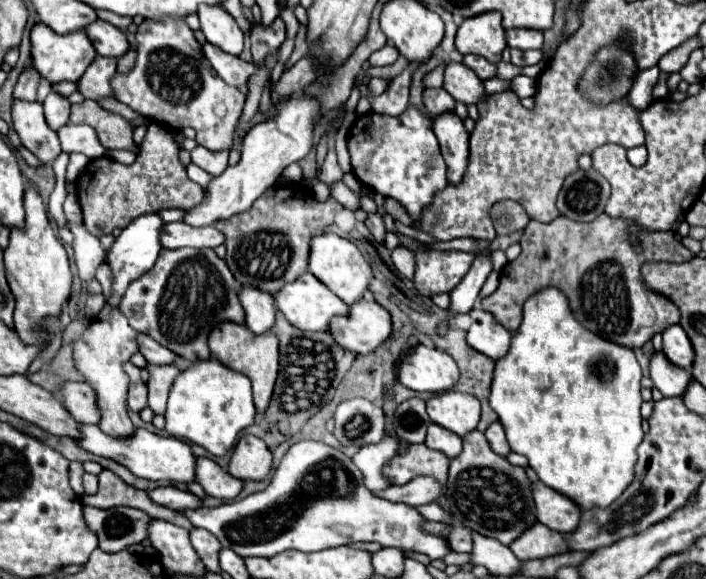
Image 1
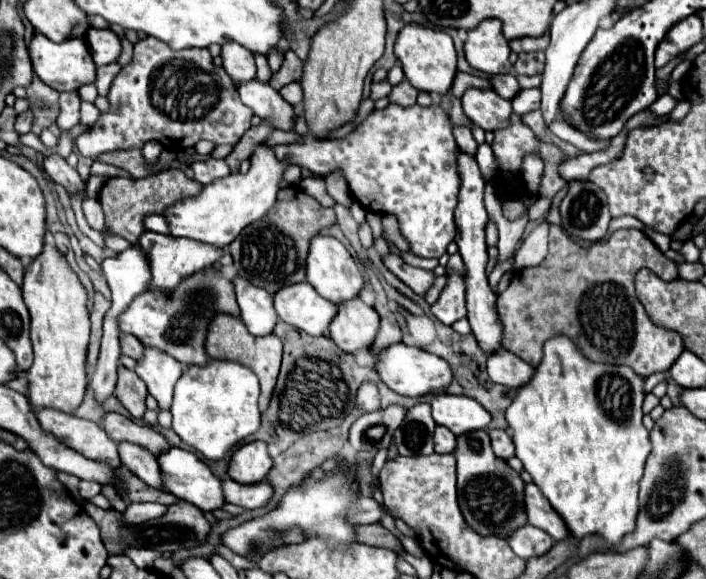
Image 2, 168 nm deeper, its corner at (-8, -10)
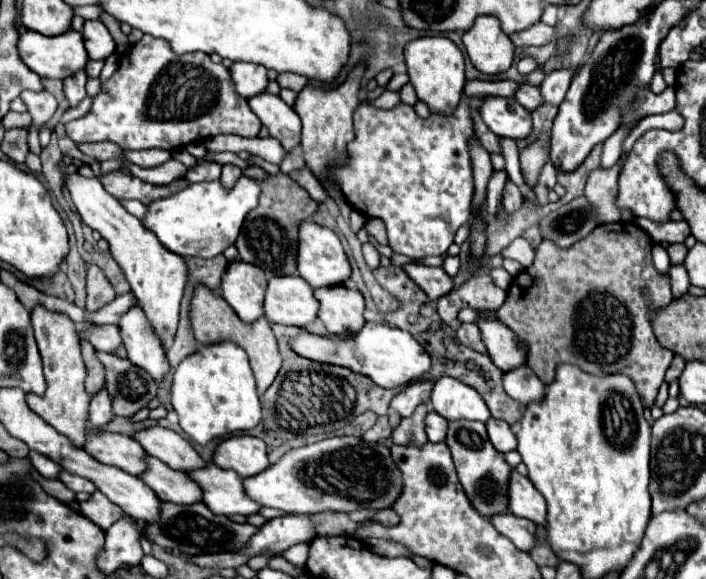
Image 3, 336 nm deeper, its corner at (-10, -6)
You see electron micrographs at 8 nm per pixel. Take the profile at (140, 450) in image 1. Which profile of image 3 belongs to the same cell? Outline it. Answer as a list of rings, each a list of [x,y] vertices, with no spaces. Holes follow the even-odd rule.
[[[212,463],[188,471],[188,477],[196,479],[202,489],[202,503],[210,507],[214,515],[252,515],[260,509],[260,505],[244,493],[242,477],[236,471],[226,471]]]

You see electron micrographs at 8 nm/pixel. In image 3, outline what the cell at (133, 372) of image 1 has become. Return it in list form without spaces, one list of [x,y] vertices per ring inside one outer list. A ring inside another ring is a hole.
[[[98,353],[98,359],[106,367],[106,383],[112,395],[114,415],[132,417],[156,397],[158,385],[144,369],[112,353]]]

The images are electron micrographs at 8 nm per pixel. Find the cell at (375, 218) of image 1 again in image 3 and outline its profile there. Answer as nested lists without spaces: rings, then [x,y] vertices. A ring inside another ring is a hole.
[[[404,265],[402,267],[408,277],[428,295],[428,299],[436,301],[438,297],[446,295],[454,283],[452,279],[444,273],[442,267],[426,267],[426,265]]]

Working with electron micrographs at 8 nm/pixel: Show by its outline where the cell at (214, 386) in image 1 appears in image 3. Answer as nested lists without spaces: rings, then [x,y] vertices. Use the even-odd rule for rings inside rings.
[[[216,343],[204,345],[188,355],[174,369],[172,407],[180,417],[182,431],[200,445],[238,431],[254,429],[262,419],[262,411],[246,351],[236,343]]]

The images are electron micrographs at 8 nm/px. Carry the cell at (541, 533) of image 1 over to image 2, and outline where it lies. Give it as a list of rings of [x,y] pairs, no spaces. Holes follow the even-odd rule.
[[[532,525],[520,527],[520,531],[510,533],[506,539],[508,539],[508,545],[512,547],[512,551],[522,559],[540,557],[540,555],[548,553],[552,547],[550,535]]]

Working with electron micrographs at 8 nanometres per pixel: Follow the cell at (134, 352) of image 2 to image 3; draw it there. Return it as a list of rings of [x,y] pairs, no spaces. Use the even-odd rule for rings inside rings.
[[[96,325],[88,333],[80,331],[80,337],[86,337],[98,351],[106,353],[114,353],[118,347],[122,347],[118,325]]]

